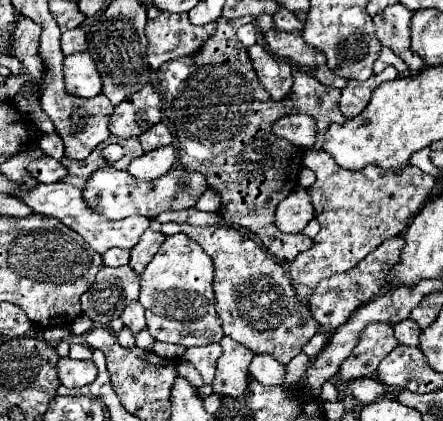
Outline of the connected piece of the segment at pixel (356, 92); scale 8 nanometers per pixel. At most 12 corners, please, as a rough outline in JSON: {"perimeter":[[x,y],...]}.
{"perimeter":[[394,67],[366,81],[348,81],[342,89],[340,113],[360,115],[372,91],[396,79]]}

